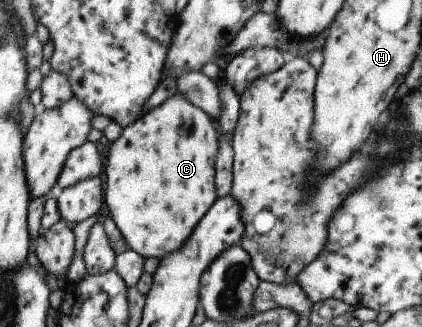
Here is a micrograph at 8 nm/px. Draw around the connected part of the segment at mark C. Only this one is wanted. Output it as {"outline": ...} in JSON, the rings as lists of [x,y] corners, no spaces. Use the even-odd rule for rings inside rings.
{"outline":[[[176,92],[157,108],[144,112],[111,144],[106,166],[105,202],[129,249],[144,258],[163,259],[185,246],[197,224],[218,199],[216,162],[220,154],[220,131],[216,122],[185,94]]]}

